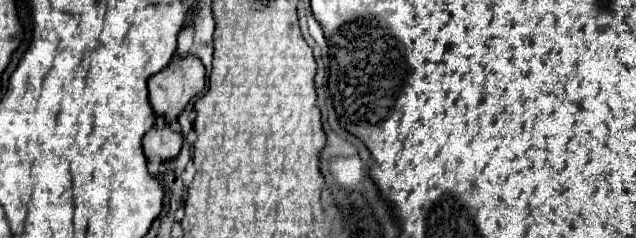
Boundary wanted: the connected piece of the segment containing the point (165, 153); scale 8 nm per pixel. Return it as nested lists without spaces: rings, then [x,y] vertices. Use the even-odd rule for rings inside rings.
[[[156,119],[154,127],[144,135],[142,147],[148,161],[158,157],[162,163],[176,159],[182,147],[182,135],[176,129],[170,129],[164,119]]]

